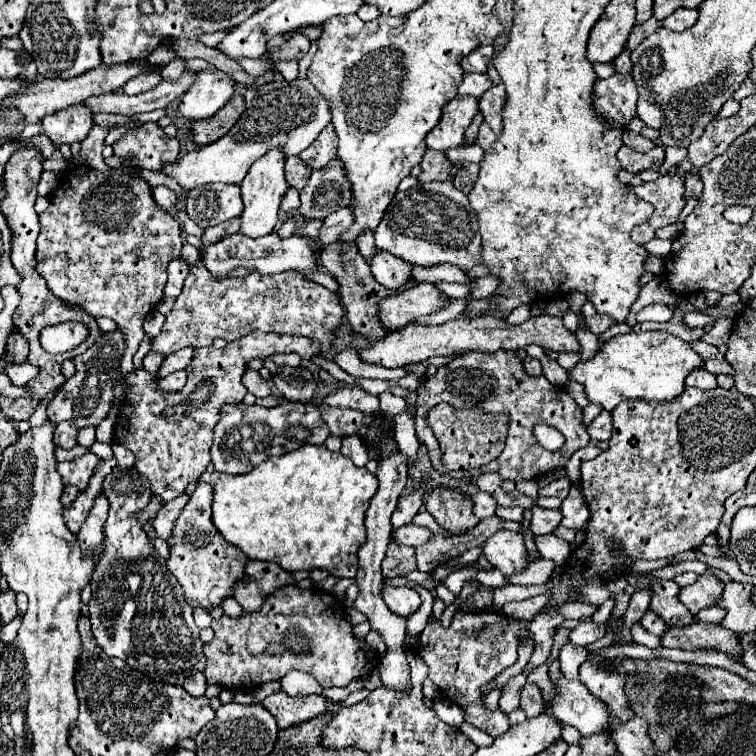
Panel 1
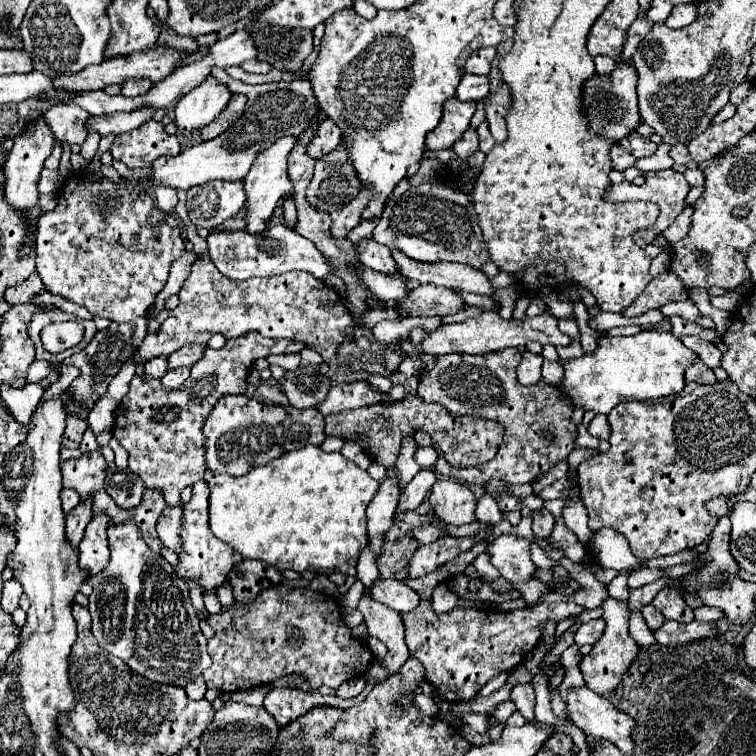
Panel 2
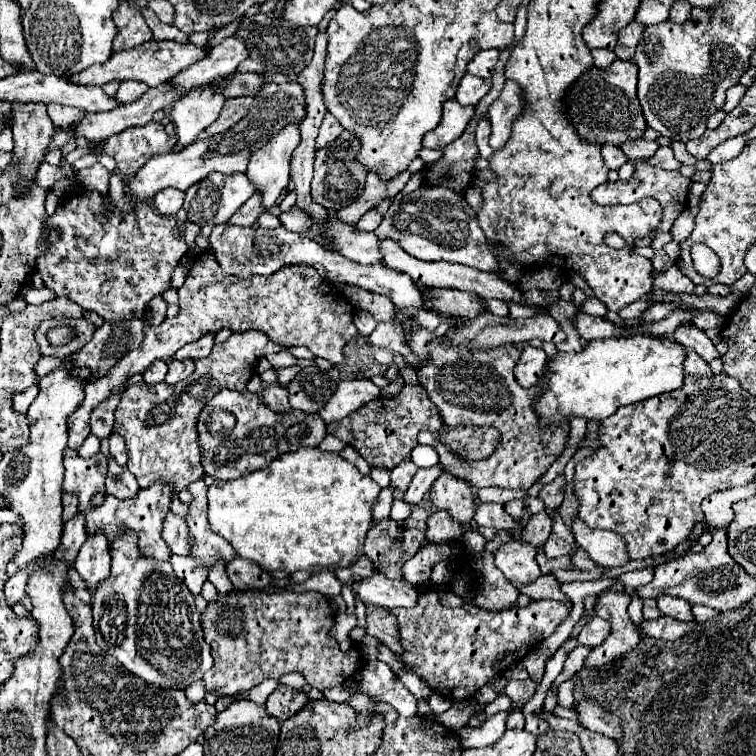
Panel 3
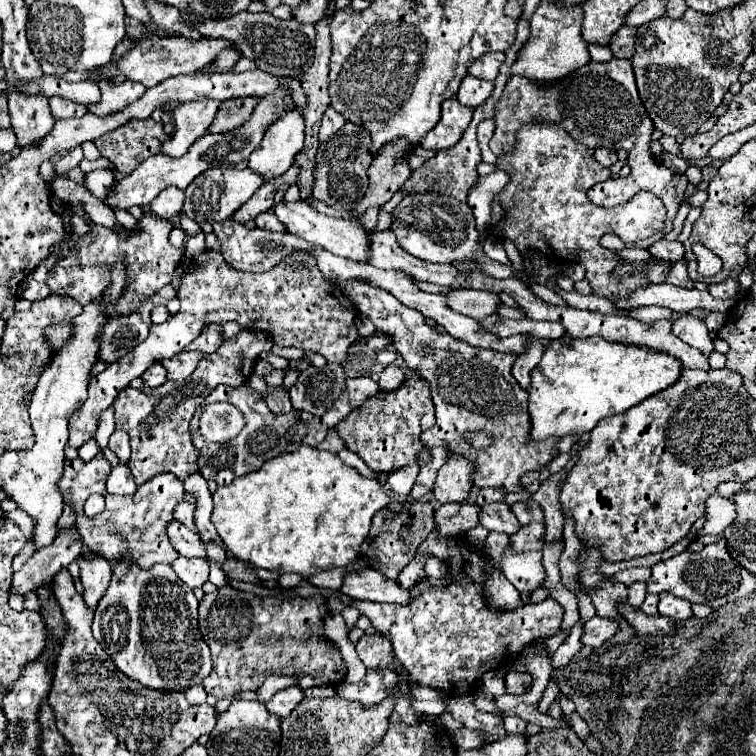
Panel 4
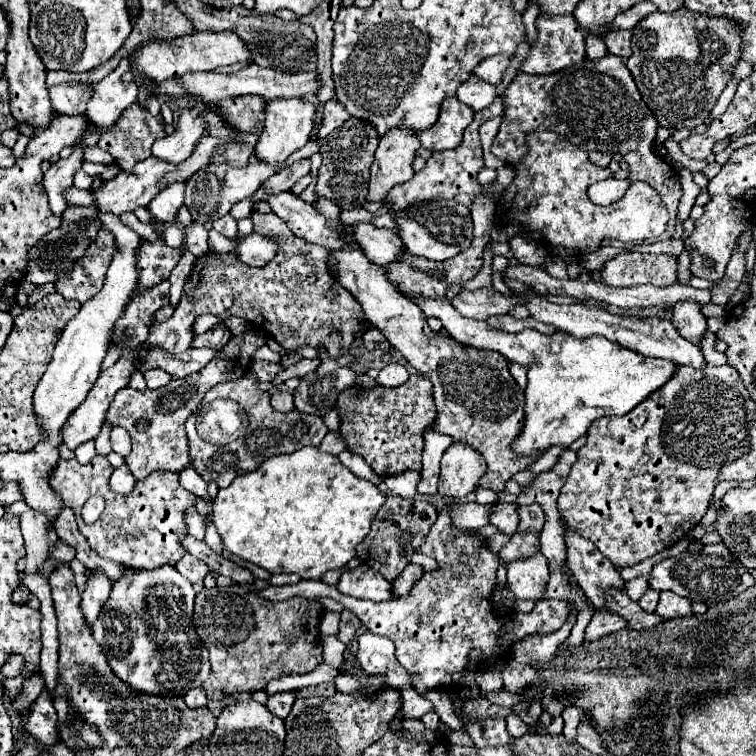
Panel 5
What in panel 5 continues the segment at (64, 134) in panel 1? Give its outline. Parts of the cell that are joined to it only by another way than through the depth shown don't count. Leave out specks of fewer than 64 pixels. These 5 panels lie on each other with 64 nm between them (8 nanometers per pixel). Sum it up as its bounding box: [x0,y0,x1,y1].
[50,82,92,114]

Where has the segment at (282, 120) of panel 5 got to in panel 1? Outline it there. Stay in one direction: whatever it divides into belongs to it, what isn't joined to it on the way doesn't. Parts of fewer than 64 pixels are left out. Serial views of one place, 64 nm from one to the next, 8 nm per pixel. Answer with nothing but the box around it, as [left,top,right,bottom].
[240,148,290,238]

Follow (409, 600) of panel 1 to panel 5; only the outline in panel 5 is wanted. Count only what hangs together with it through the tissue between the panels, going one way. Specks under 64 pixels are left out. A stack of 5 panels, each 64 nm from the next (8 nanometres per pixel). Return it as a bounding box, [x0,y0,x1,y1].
[336,564,392,600]

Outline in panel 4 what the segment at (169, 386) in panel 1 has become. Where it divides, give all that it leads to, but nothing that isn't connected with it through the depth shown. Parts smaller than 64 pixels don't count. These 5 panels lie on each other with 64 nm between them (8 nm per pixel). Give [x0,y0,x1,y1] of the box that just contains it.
[160,352,206,380]

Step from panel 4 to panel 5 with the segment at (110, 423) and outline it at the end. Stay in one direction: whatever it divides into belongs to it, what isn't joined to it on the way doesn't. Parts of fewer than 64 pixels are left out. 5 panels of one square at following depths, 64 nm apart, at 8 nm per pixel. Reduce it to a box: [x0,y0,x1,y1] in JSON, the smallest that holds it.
[96,424,112,456]

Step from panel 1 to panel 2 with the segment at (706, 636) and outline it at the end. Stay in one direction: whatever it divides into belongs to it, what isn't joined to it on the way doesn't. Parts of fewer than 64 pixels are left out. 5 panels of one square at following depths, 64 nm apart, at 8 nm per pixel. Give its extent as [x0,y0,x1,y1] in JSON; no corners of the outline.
[654,620,716,646]

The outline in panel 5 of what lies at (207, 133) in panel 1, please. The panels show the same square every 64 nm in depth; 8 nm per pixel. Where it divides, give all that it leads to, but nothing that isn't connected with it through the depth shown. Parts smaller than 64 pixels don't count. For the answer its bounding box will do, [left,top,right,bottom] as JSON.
[220,94,266,134]

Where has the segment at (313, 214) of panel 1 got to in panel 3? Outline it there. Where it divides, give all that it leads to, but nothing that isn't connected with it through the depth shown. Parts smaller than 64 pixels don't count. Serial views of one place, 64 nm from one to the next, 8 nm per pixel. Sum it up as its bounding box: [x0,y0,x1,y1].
[312,130,366,210]

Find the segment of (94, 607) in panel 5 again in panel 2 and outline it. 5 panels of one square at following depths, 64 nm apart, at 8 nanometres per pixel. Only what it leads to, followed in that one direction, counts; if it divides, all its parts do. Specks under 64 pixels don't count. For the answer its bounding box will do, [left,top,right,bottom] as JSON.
[78,516,110,578]

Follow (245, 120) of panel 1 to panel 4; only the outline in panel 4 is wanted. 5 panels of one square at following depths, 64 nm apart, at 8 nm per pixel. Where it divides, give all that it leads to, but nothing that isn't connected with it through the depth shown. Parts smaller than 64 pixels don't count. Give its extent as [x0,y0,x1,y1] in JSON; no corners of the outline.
[104,94,294,210]

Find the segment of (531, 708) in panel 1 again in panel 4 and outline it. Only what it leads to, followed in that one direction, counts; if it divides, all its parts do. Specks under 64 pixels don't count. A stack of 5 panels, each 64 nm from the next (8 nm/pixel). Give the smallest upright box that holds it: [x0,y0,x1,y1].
[506,670,532,694]

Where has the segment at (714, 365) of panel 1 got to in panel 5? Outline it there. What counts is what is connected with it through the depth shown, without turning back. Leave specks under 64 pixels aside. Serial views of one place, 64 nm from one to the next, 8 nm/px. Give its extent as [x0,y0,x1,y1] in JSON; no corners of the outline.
[672,300,706,344]

